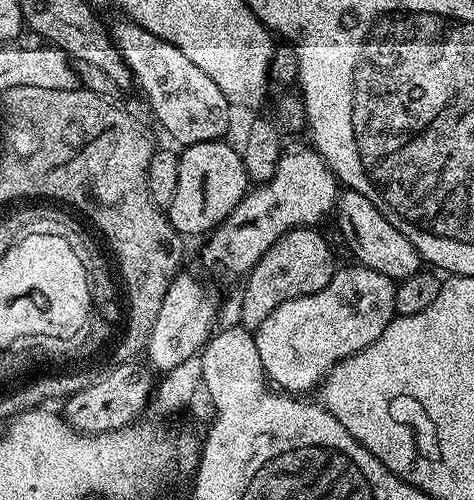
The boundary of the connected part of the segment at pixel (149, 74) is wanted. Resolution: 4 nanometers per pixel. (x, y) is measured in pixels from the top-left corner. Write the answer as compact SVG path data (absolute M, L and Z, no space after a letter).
M120 20L111 26L111 37L117 51L123 56L127 68L131 68L136 89L145 93L157 122L178 142L178 147L193 146L196 142L215 142L226 137L229 130L231 107L227 96L219 92L219 84L191 64L179 48L159 40L139 24Z

